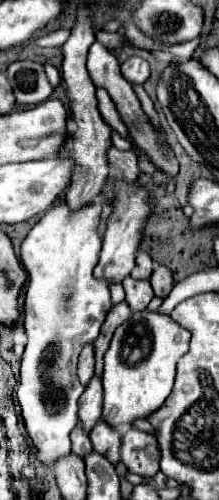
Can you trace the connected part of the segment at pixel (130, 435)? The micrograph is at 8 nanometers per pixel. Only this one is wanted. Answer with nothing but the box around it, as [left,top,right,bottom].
[121,428,159,484]

